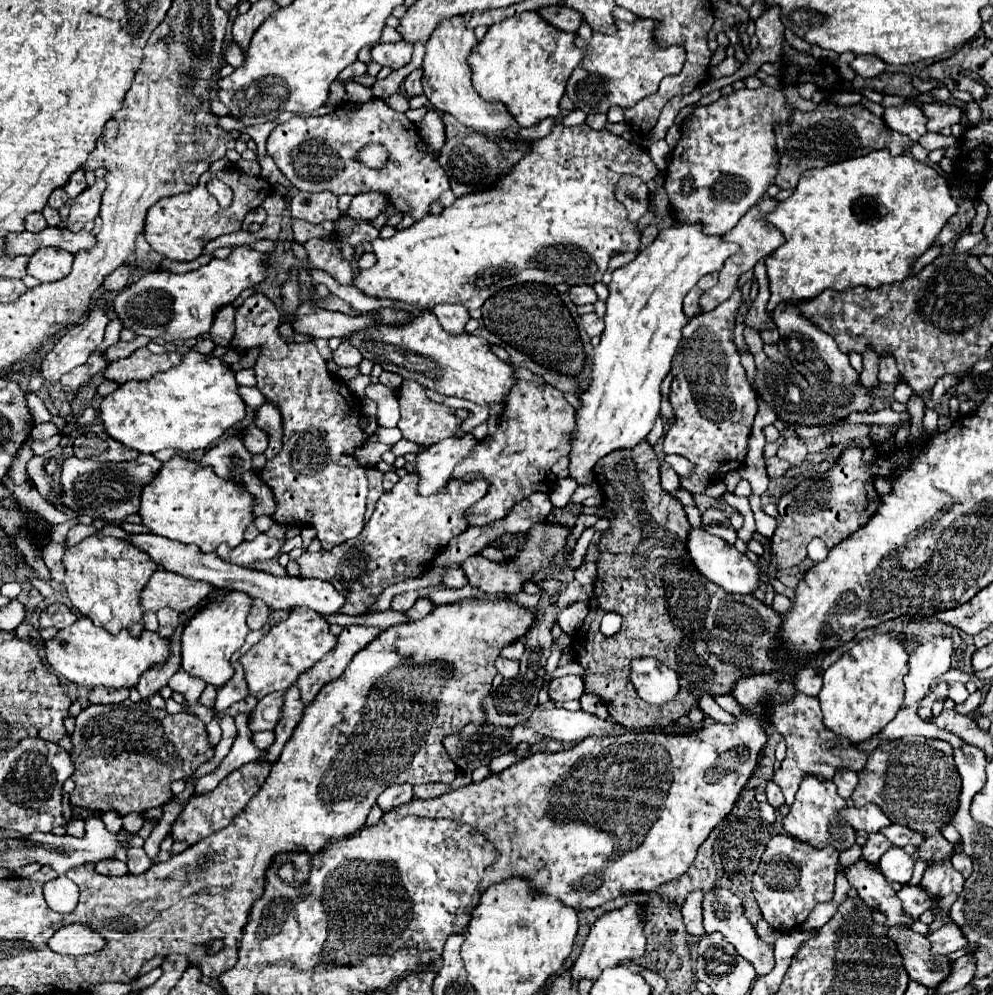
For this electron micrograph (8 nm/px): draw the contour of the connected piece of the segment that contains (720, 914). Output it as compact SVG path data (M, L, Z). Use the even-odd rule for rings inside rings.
M713 888L705 892L703 898L703 928L707 934L719 930L721 934L725 934L725 940L731 942L735 946L735 950L753 964L753 968L757 970L757 974L767 974L773 968L773 946L759 940L755 928L749 924L749 920L743 916L743 906L739 896L735 896L731 890L727 888Z

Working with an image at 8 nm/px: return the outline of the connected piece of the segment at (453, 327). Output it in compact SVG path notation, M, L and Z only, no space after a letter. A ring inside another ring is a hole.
M441 304L435 306L433 312L437 314L443 330L449 334L461 334L469 320L469 312L465 310L465 306L457 306L457 304Z

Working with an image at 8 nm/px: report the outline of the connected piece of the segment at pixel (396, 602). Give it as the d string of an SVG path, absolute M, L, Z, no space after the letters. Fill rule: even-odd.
M405 592L405 594L397 594L391 602L391 610L395 612L405 612L413 606L413 602L419 598L419 592Z

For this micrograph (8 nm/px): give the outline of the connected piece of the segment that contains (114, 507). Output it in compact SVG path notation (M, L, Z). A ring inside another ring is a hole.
M141 454L131 462L97 462L79 460L75 456L63 462L61 484L63 484L63 504L77 514L87 514L91 518L103 520L125 520L135 514L141 504L141 490L157 474L157 458L151 454Z

